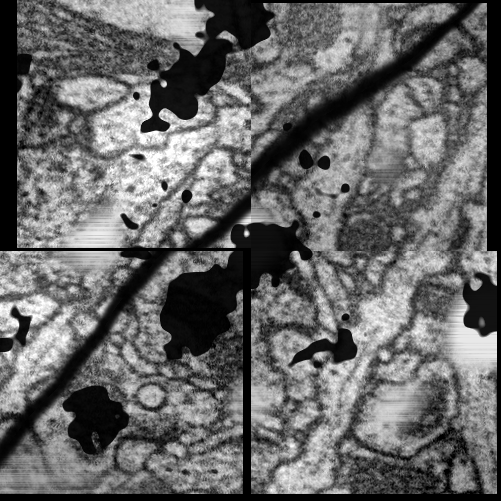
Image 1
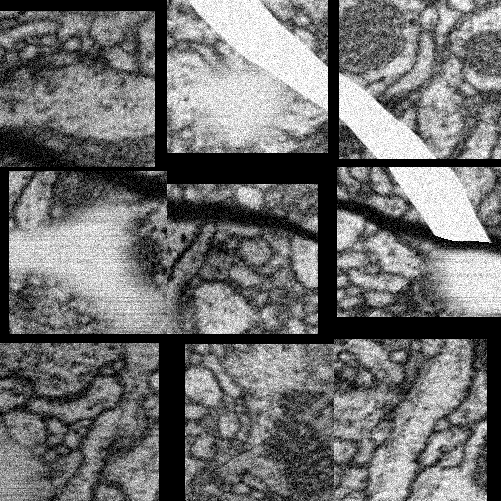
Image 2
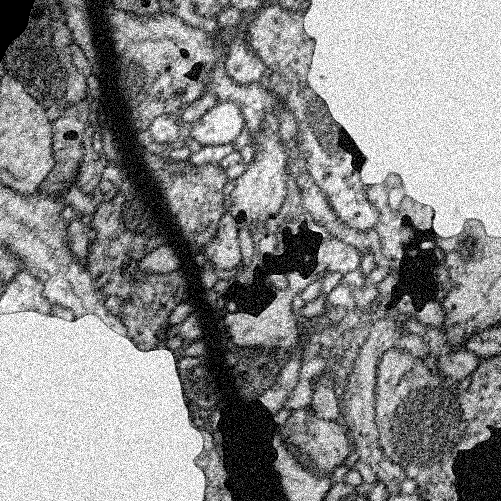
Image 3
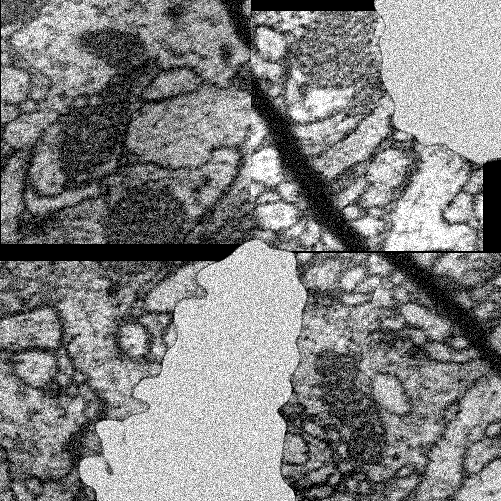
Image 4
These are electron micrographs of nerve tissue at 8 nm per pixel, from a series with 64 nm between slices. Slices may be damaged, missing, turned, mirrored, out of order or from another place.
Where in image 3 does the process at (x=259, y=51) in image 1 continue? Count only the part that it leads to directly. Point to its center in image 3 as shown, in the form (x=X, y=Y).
(x=461, y=364)

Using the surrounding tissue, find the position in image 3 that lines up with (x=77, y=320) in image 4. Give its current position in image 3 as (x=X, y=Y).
(x=288, y=33)

